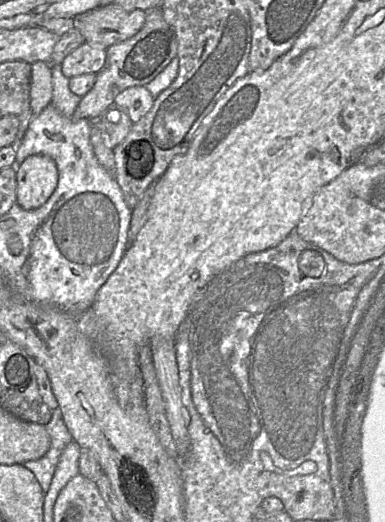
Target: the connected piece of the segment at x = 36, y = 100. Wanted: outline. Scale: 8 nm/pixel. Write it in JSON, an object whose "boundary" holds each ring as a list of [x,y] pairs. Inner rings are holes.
{"boundary":[[[43,61],[31,65],[30,108],[33,114],[41,113],[52,103],[52,66]]]}

